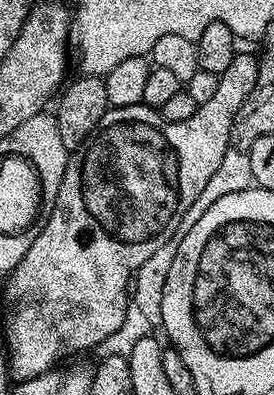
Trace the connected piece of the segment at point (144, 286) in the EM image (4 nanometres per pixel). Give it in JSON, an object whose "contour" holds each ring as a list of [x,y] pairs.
{"contour":[[[234,147],[227,149],[221,158],[221,163],[217,166],[217,171],[213,171],[209,183],[205,183],[201,195],[197,195],[197,199],[193,199],[193,207],[189,207],[189,211],[185,211],[175,236],[169,239],[169,243],[165,243],[165,247],[160,247],[154,255],[149,255],[149,259],[145,259],[145,263],[141,263],[139,270],[133,274],[133,288],[130,290],[129,297],[133,302],[134,312],[136,309],[149,324],[155,325],[155,327],[162,326],[161,299],[165,299],[165,279],[169,279],[169,267],[173,267],[173,255],[177,255],[179,238],[193,228],[193,223],[197,223],[197,219],[201,219],[201,215],[205,215],[205,211],[209,211],[209,207],[213,207],[213,203],[217,203],[217,199],[225,199],[225,195],[245,191],[252,188],[252,185],[253,171],[249,164],[247,150]]]}

